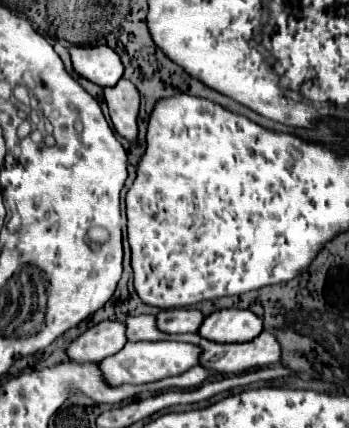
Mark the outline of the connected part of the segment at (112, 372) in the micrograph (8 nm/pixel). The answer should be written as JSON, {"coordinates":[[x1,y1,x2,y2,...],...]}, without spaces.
{"coordinates":[[127,342,123,350,101,360,101,372,111,386,119,384,147,384,161,378,183,374,201,362,201,348,185,342]]}

